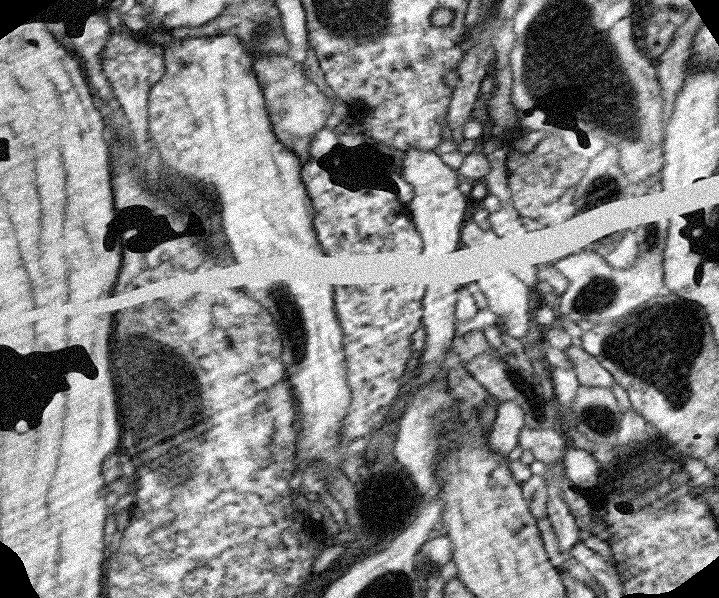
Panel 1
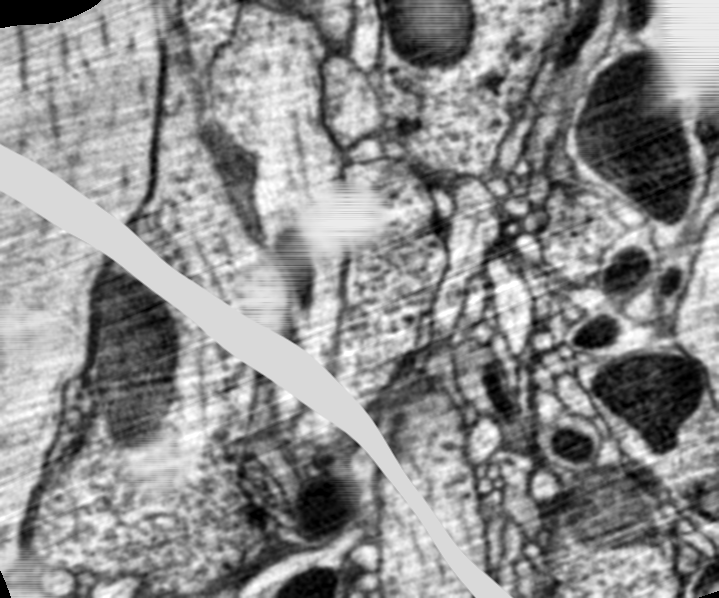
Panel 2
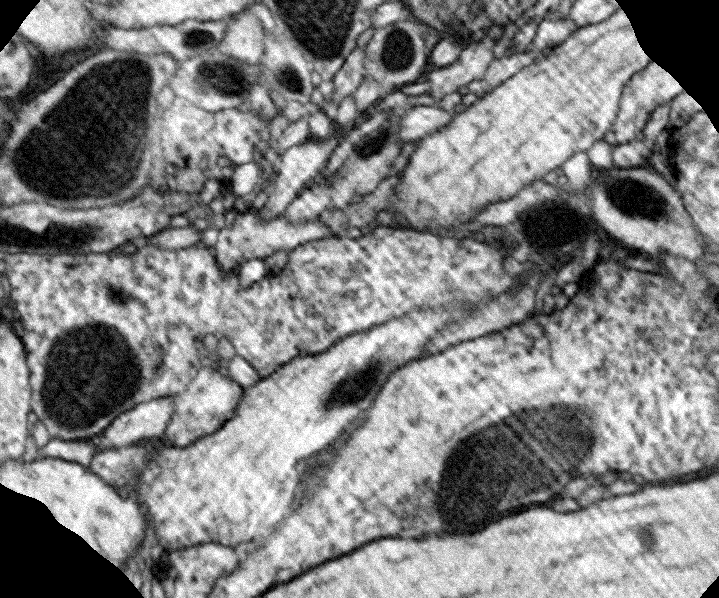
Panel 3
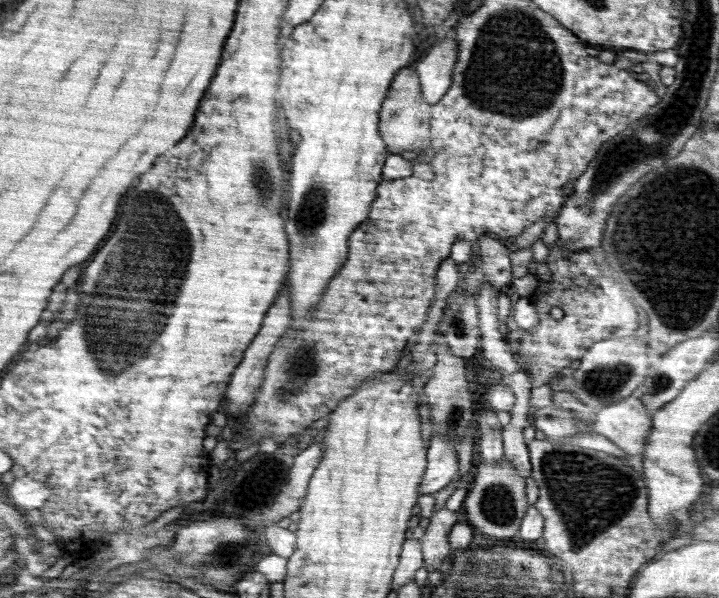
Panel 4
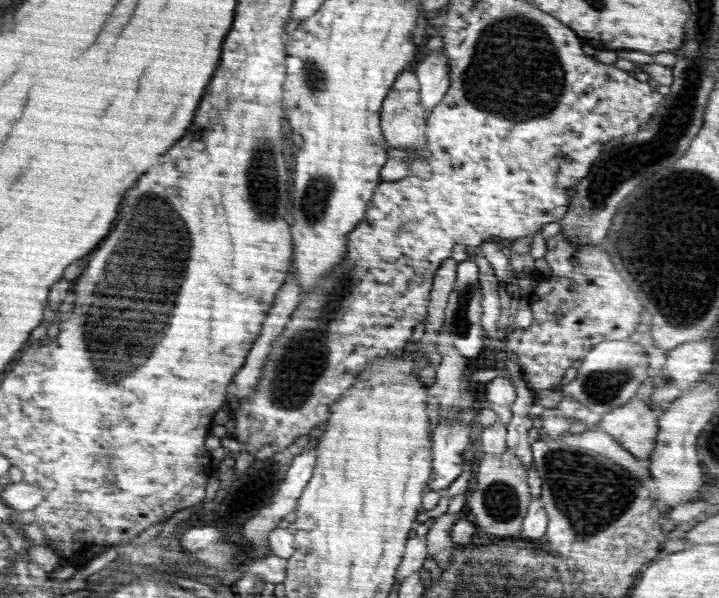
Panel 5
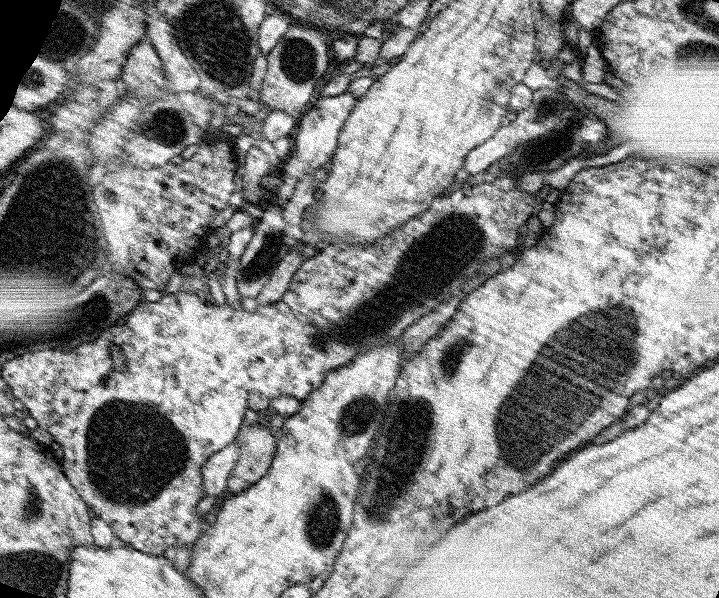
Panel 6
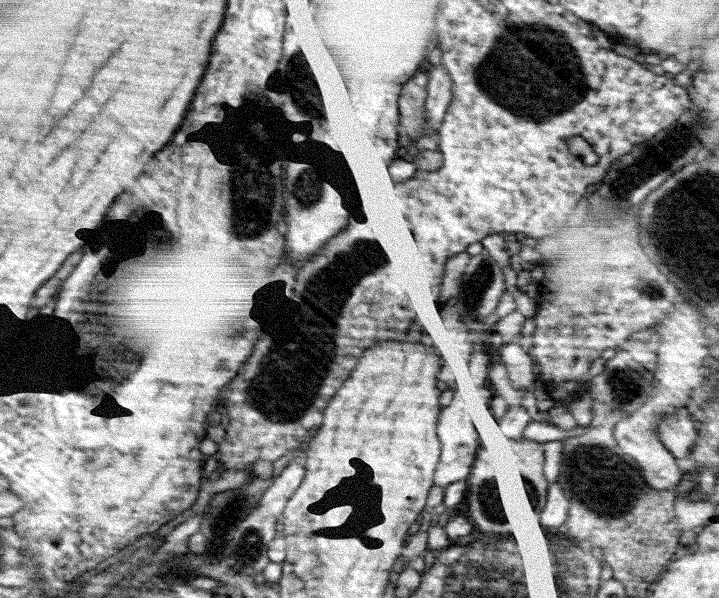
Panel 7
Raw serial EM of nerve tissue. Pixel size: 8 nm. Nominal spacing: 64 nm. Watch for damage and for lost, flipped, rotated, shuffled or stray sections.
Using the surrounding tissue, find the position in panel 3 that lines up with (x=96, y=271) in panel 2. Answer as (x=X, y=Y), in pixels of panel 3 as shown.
(x=448, y=540)

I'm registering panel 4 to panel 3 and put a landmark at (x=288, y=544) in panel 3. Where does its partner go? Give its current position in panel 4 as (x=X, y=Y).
(x=251, y=68)

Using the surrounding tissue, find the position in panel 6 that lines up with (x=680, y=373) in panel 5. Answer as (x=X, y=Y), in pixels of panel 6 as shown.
(x=87, y=114)

